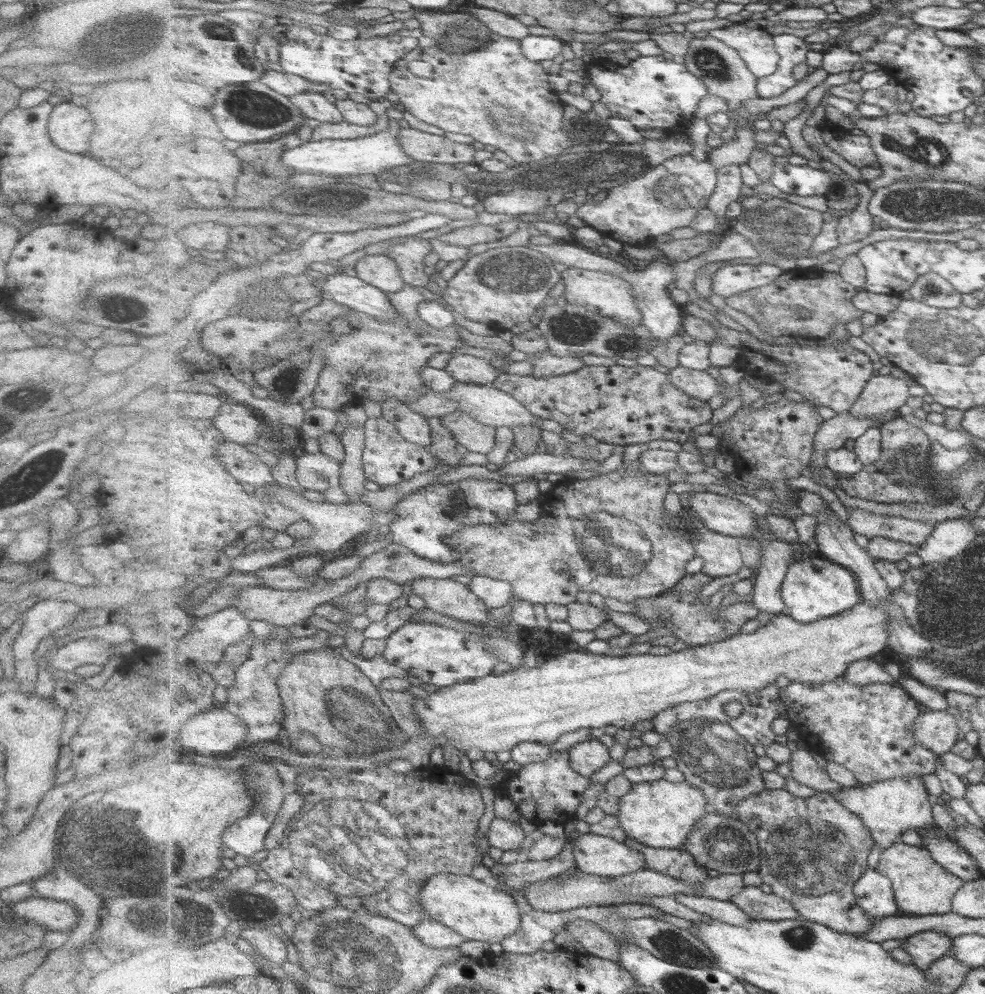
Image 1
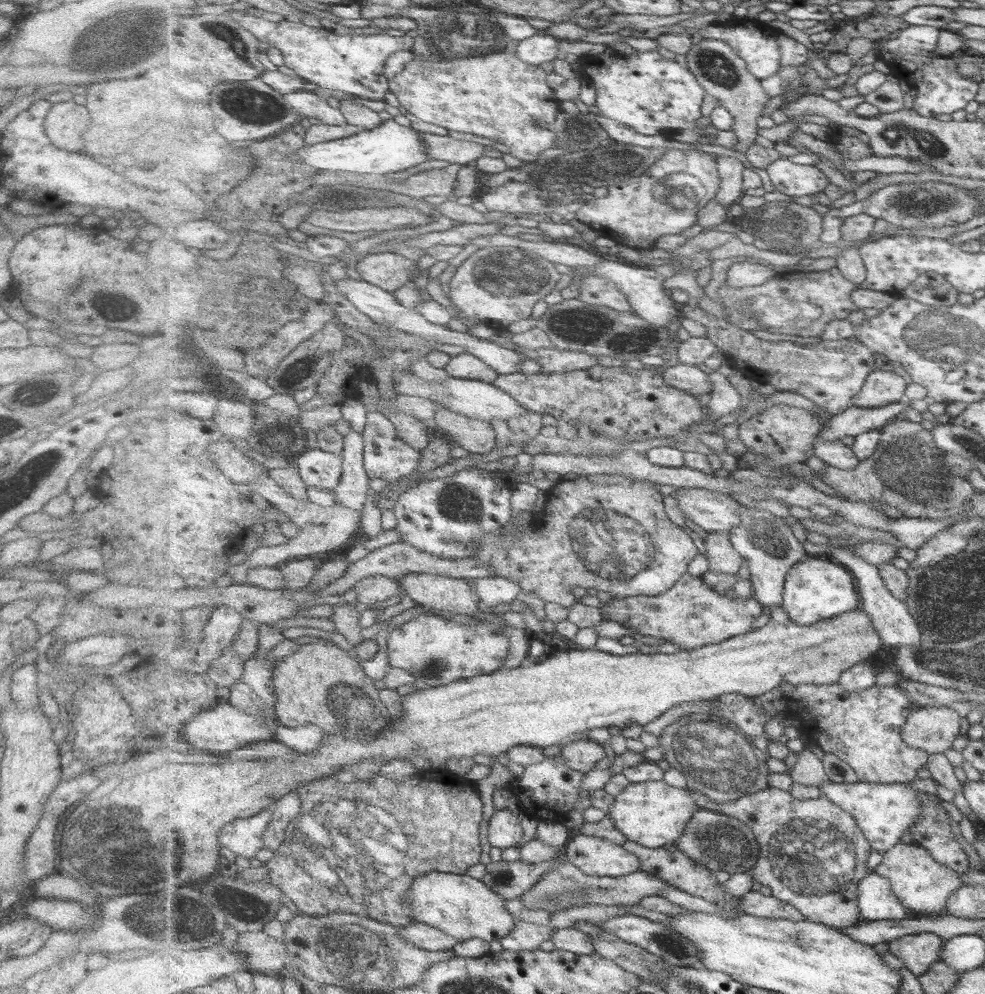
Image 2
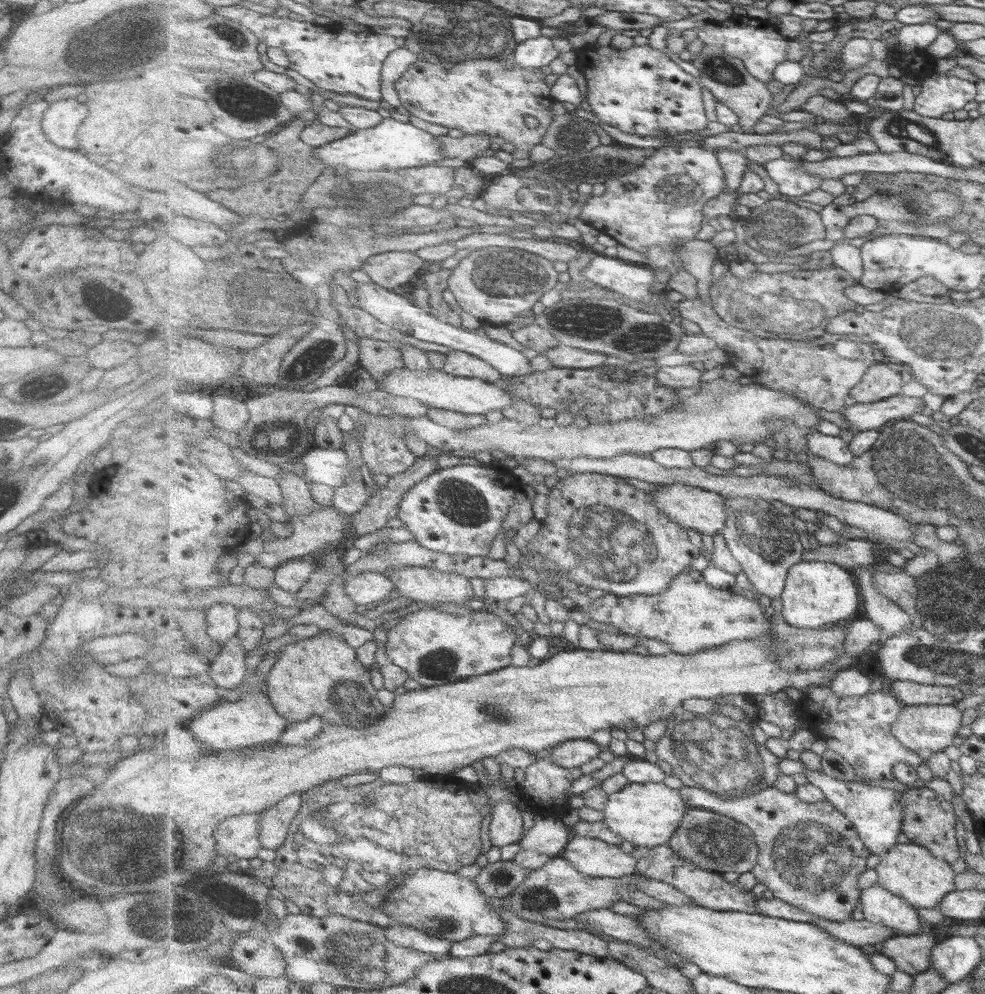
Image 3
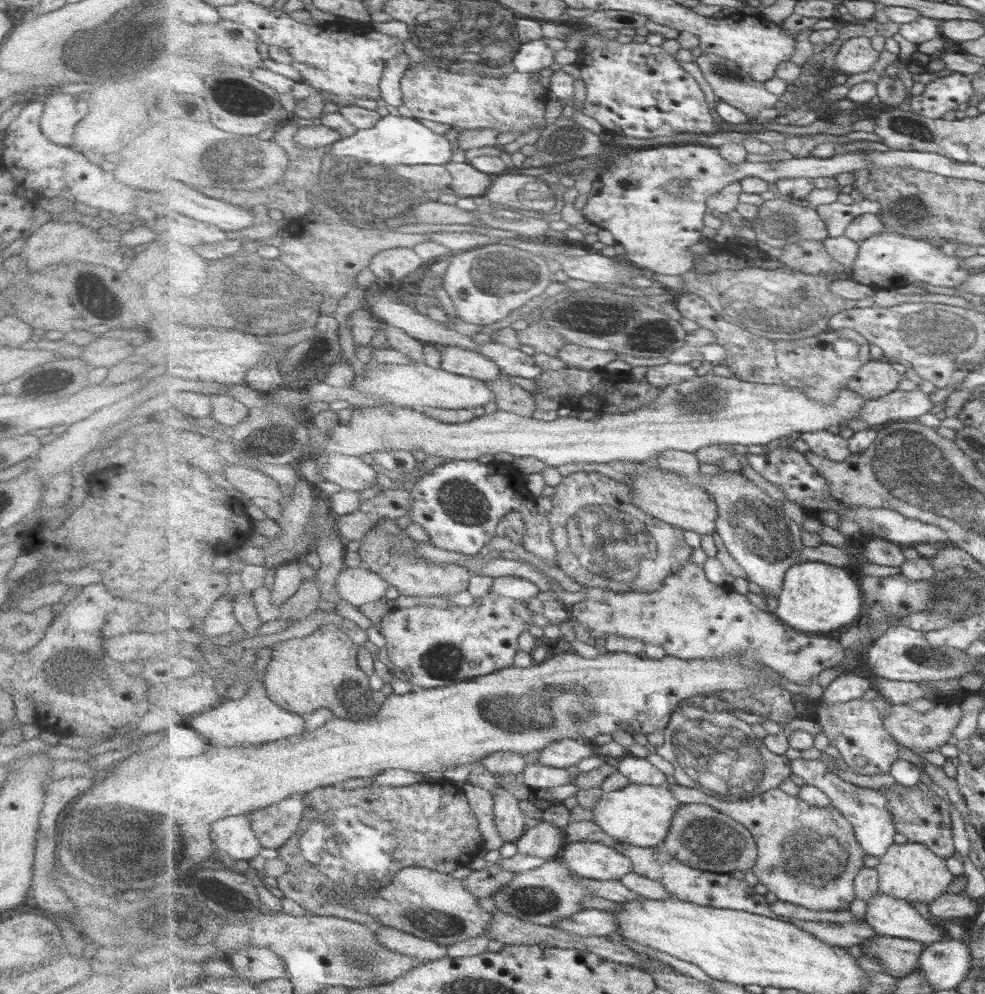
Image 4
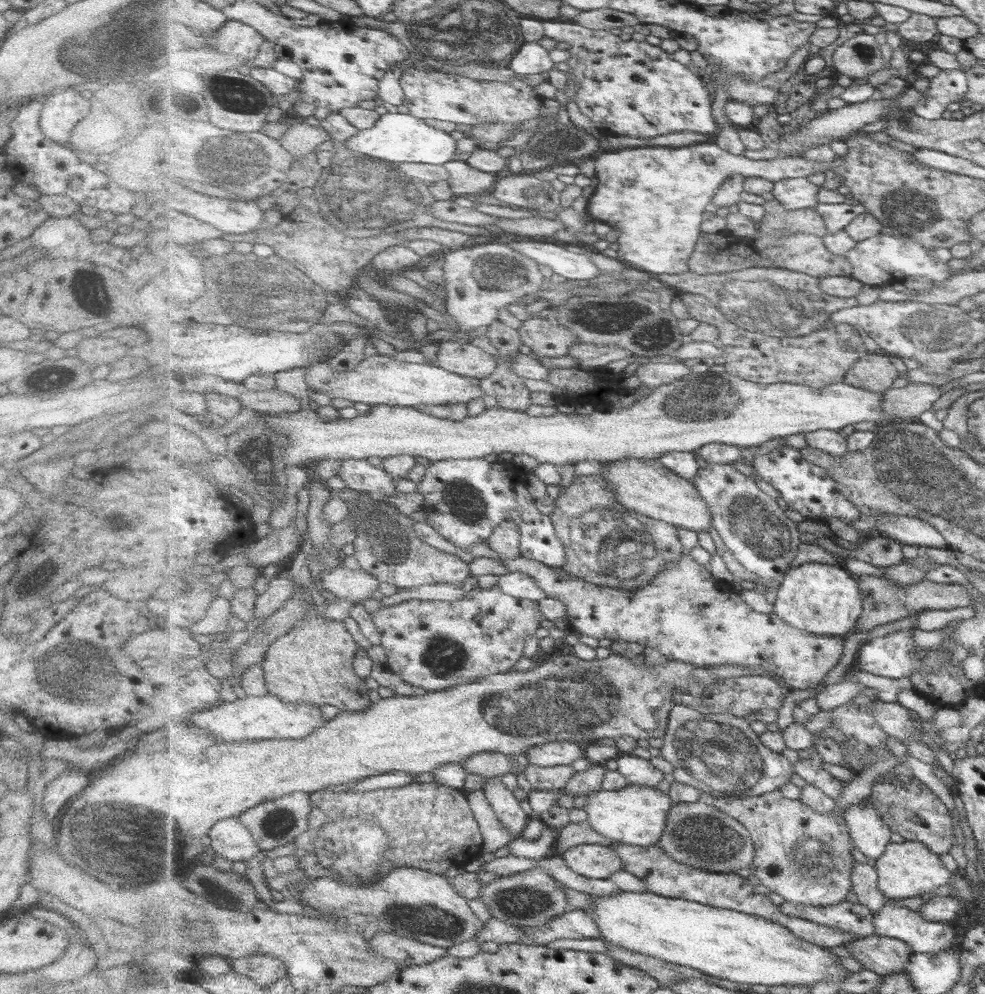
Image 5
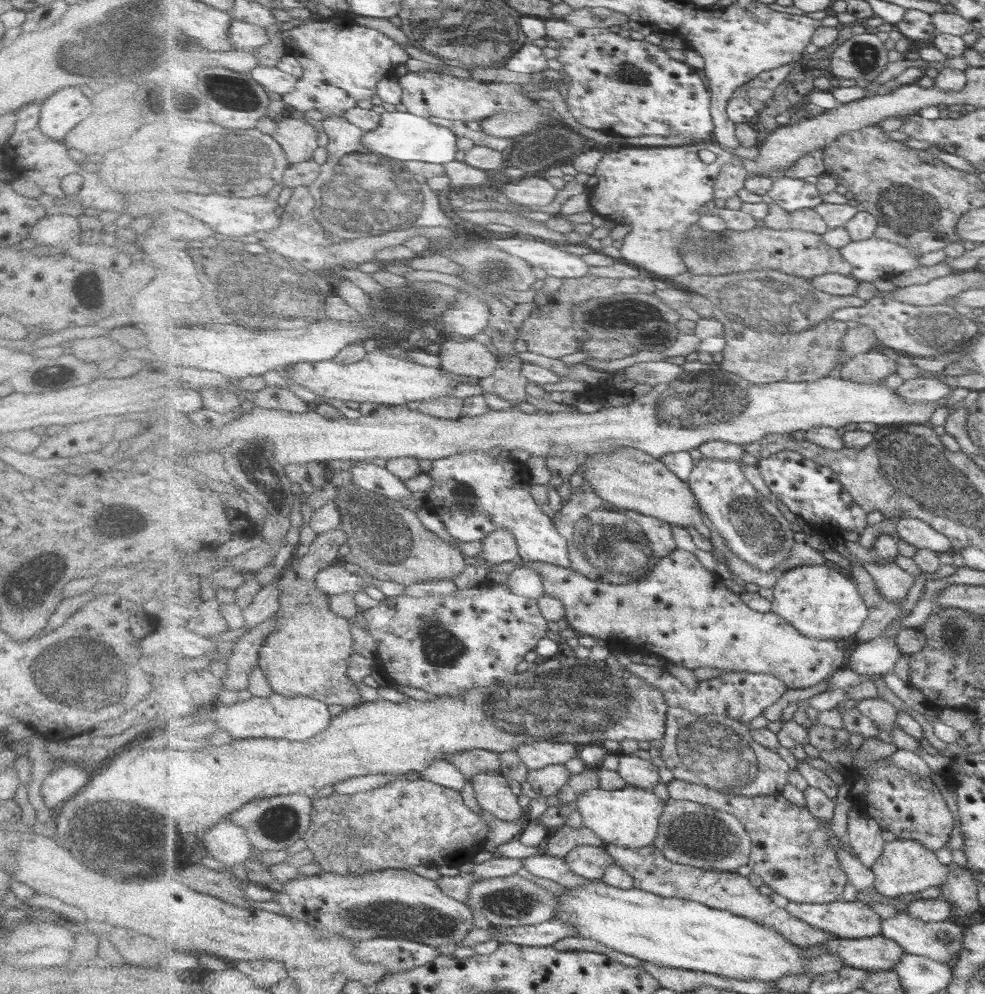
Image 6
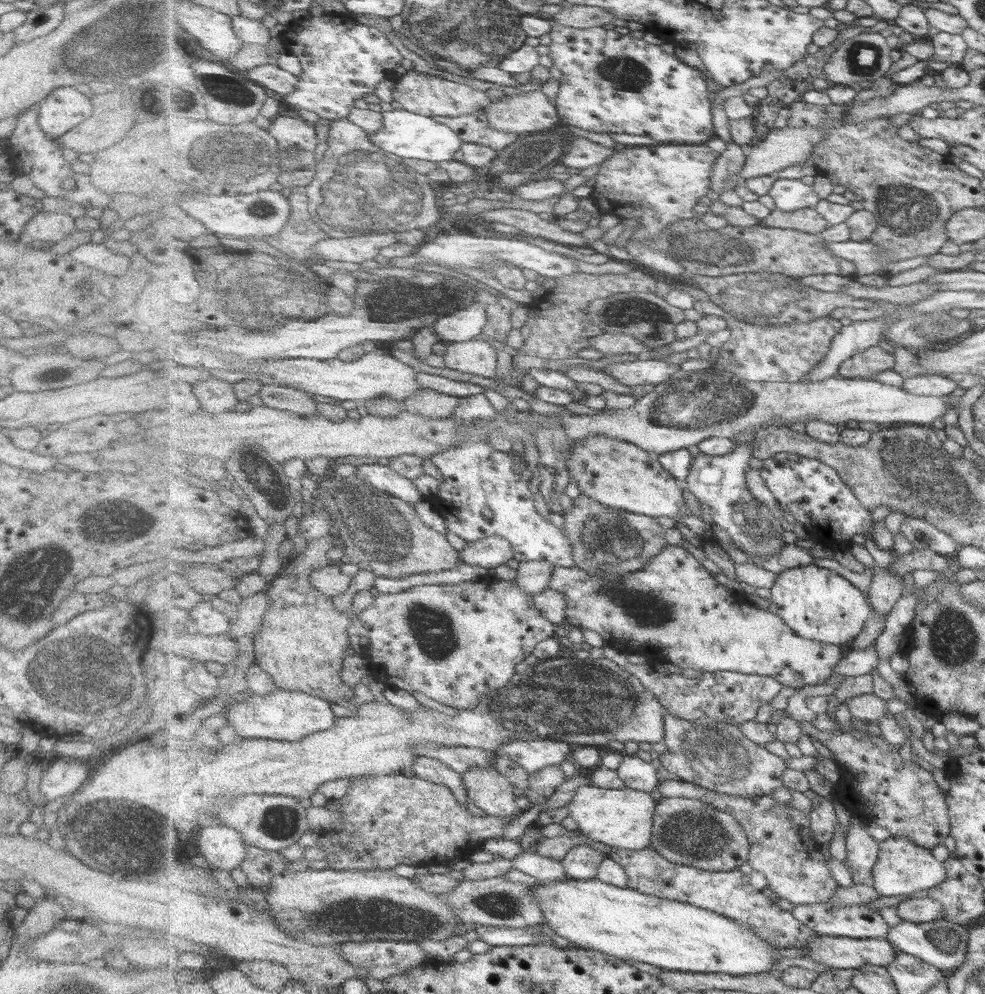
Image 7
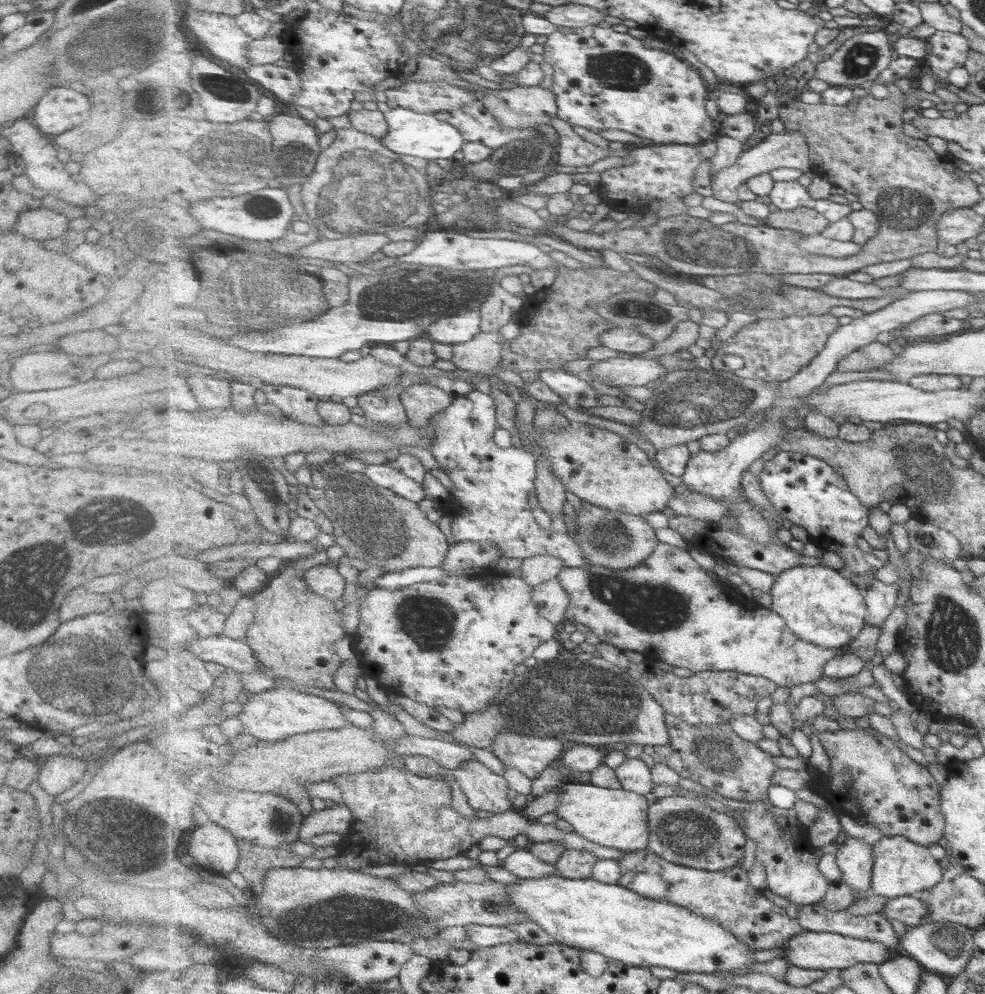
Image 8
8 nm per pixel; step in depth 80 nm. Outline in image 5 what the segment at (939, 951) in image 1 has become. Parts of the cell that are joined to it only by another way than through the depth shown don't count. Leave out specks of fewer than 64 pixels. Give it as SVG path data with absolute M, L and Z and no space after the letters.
M872 935L858 938L845 946L868 970L880 975L906 972L911 958L912 947L899 938Z

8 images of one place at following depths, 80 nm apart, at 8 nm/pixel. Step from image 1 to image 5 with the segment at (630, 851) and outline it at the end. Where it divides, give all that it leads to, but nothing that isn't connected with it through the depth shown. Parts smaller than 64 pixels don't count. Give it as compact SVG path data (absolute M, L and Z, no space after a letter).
M602 844L578 845L563 857L578 874L595 879L610 879L613 874L625 869L624 859L617 851Z

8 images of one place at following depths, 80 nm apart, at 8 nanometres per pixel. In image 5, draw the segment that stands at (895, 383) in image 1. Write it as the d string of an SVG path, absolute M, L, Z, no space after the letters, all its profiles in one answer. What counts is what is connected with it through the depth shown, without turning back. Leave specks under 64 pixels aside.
M879 351L862 356L848 371L845 381L866 390L884 393L894 388L894 382L900 377L902 373L890 360L889 354Z

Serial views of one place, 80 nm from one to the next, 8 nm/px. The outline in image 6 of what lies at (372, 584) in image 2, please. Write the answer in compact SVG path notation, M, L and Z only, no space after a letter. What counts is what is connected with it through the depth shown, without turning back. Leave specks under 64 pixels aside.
M327 566L317 576L317 585L329 595L336 596L347 592L363 590L363 578L360 572L352 573L345 567Z

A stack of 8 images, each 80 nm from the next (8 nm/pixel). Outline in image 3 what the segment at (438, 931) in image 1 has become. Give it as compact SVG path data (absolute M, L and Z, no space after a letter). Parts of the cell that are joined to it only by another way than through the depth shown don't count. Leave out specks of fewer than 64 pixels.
M394 923L387 930L387 938L396 942L398 946L413 948L426 954L435 954L438 959L449 956L454 946L454 942L450 940L438 938L404 924Z

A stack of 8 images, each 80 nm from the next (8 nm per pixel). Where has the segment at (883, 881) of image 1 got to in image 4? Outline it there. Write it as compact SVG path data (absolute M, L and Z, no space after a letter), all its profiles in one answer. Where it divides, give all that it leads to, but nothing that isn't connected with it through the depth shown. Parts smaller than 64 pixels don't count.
M881 892L879 896L871 898L867 906L865 920L882 936L912 938L925 946L952 938L947 929L926 920L910 901L903 901L894 895Z

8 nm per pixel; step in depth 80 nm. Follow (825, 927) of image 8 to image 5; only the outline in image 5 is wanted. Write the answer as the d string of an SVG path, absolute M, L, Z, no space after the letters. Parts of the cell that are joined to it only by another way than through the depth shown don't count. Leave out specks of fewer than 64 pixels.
M786 901L780 908L790 916L847 930L858 938L877 934L875 913L860 902L844 901L838 906L816 907Z

